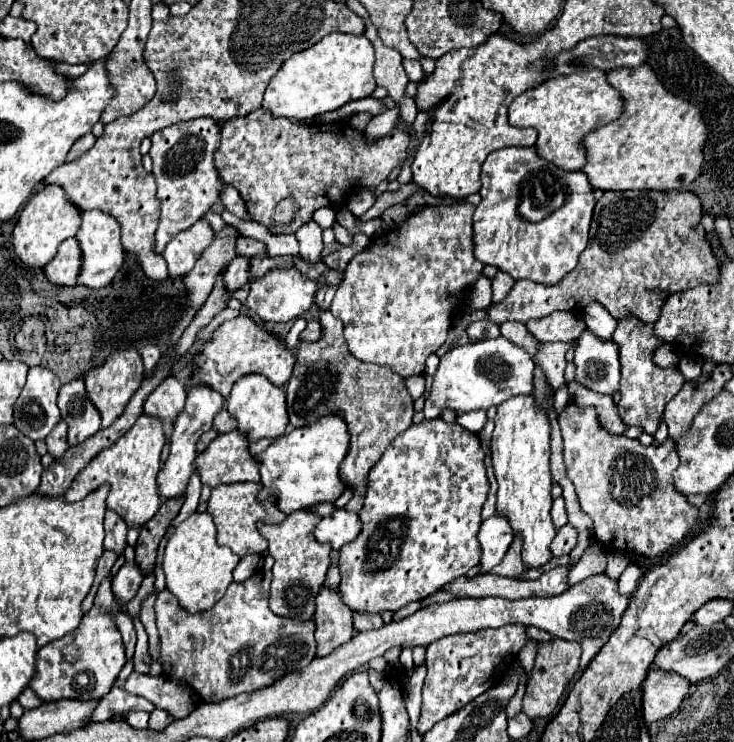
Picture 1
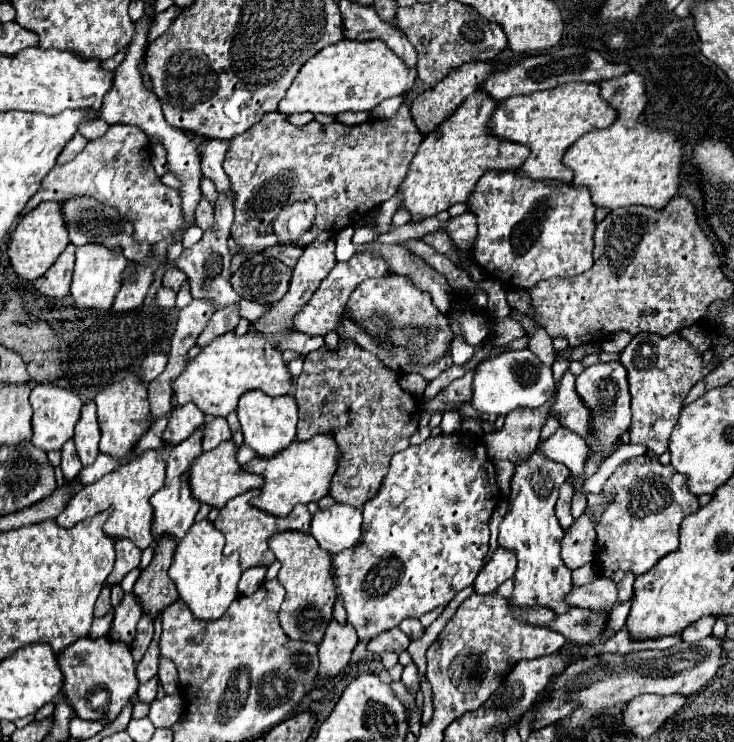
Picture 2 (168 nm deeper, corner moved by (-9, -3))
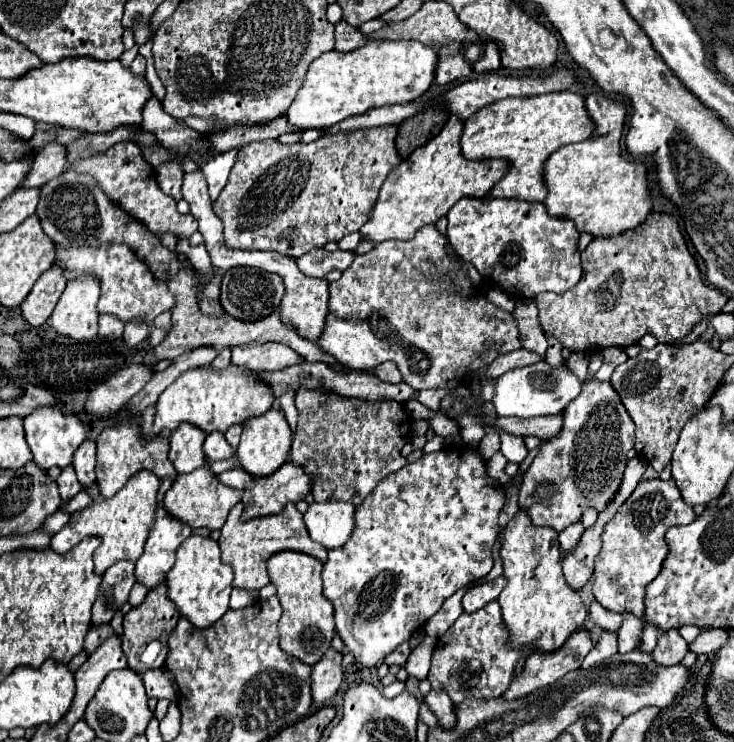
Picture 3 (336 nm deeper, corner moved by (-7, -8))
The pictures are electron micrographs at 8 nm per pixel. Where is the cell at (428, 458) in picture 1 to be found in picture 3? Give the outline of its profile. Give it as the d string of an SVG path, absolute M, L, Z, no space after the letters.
M450 445L436 453L424 453L418 461L406 463L400 471L384 477L384 481L376 485L376 489L364 499L364 503L356 507L356 529L352 537L348 539L348 543L344 543L344 547L328 551L328 561L324 563L324 571L322 571L324 595L332 601L336 609L334 613L336 631L342 637L346 651L352 653L358 663L362 663L364 667L374 667L382 663L390 651L394 651L400 643L408 641L414 631L424 627L424 623L440 609L442 601L446 601L452 593L456 593L466 583L488 575L488 571L492 569L492 545L498 533L498 513L502 505L504 505L504 487L500 483L492 483L492 479L486 473L486 461L480 457L480 453L464 445Z

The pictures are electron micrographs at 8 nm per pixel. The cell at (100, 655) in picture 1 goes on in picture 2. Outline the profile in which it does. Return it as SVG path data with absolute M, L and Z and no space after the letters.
M106 636L92 640L80 638L74 646L68 646L62 654L58 654L58 662L64 674L62 694L74 702L74 712L84 720L102 722L104 726L112 724L124 706L136 700L138 694L138 678L136 664L132 660L128 646L118 646L118 642L110 642Z

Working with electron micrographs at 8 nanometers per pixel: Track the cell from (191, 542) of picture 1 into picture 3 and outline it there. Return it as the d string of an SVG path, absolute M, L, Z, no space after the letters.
M190 535L178 547L176 563L168 571L166 579L168 579L168 597L176 603L180 615L184 615L198 629L214 625L228 611L234 571L232 567L220 561L220 549L214 539L202 535Z

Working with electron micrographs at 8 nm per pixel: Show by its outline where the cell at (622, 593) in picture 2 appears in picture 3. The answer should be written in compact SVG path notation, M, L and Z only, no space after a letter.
M624 611L624 623L618 631L618 651L628 653L636 647L642 631L642 619L632 615L630 611Z

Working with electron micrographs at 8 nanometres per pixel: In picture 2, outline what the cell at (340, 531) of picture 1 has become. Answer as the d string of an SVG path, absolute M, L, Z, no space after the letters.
M334 504L326 510L318 510L312 516L310 534L316 538L322 550L338 554L344 548L354 546L360 538L362 512L350 504Z

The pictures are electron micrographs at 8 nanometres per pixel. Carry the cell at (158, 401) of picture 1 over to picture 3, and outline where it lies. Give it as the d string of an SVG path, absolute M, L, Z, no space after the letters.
M180 423L180 429L172 431L168 459L172 461L178 473L190 473L202 465L204 439L204 431L200 431L198 427L188 427L188 423Z

